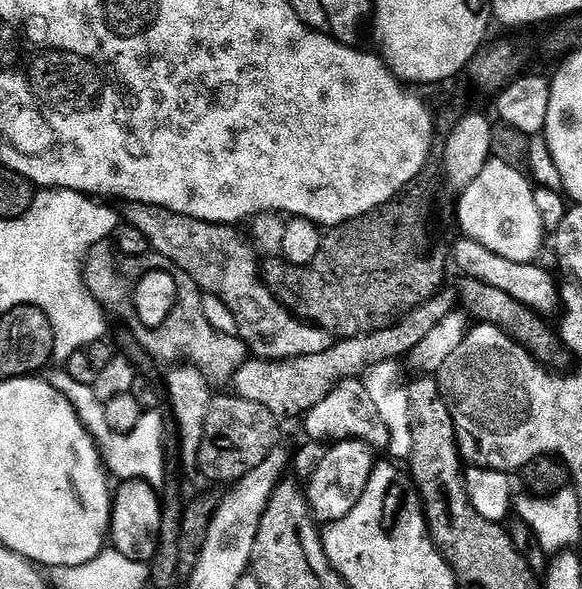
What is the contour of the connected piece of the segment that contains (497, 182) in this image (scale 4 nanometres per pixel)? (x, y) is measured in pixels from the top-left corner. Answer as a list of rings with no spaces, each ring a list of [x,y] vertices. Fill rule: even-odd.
[[[490,158],[477,177],[459,194],[457,224],[462,228],[461,232],[500,258],[534,263],[545,244],[547,229],[539,214],[539,206],[535,206],[533,189],[526,173],[511,170],[507,162]]]

